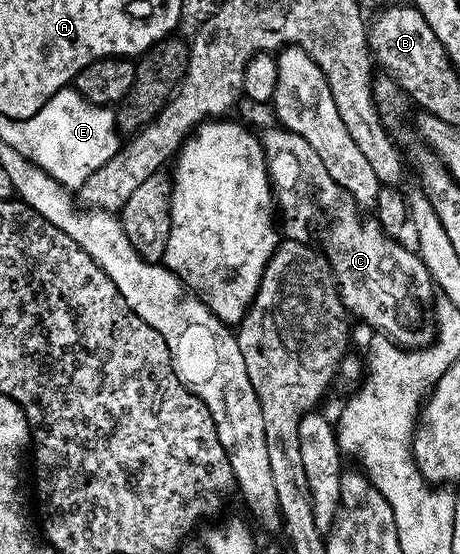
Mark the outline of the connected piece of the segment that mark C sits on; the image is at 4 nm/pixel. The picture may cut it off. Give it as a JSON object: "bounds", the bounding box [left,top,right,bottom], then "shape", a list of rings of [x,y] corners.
{"bounds":[259,125,437,349],"shape":[[[277,125],[264,128],[259,138],[263,154],[266,155],[267,173],[270,175],[271,186],[276,194],[284,238],[308,242],[310,240],[308,238],[309,221],[330,221],[321,235],[319,245],[324,257],[330,263],[335,286],[338,288],[340,299],[347,306],[348,314],[355,316],[356,313],[363,321],[375,317],[371,321],[375,331],[394,335],[395,344],[403,346],[404,349],[422,349],[432,344],[437,336],[437,324],[435,325],[434,319],[431,318],[431,296],[436,295],[437,289],[418,252],[407,253],[405,246],[398,245],[400,243],[398,240],[388,237],[380,229],[378,220],[371,219],[371,221],[363,222],[359,215],[361,209],[355,197],[341,188],[329,175],[329,170],[322,162],[321,155],[314,151],[305,139]]]}

